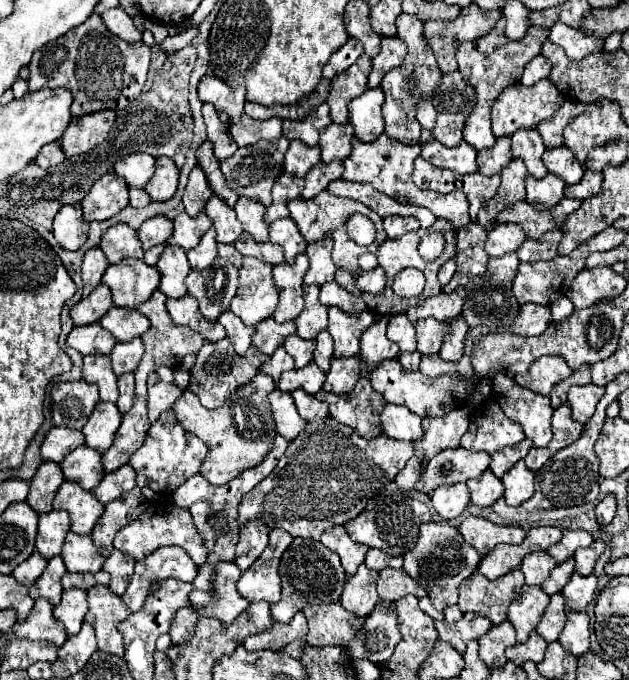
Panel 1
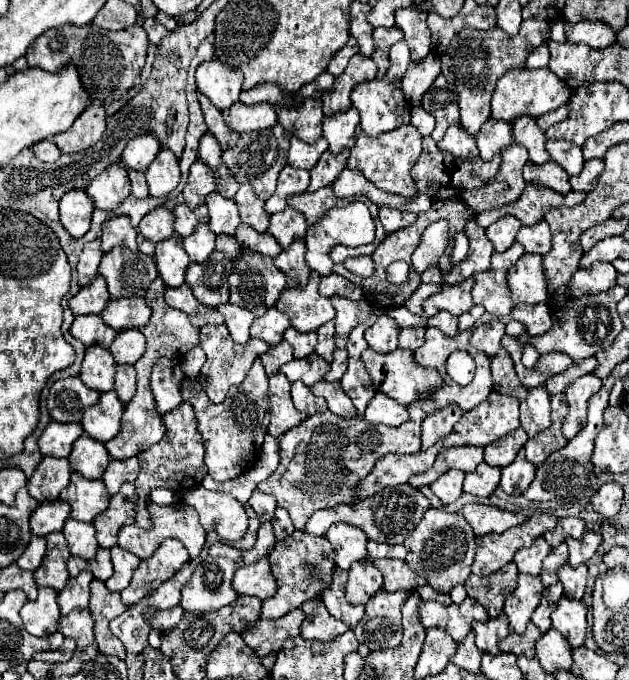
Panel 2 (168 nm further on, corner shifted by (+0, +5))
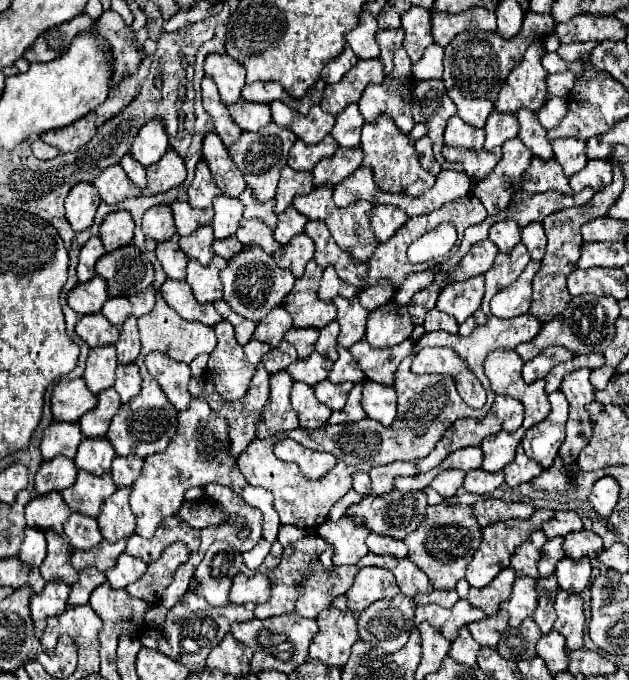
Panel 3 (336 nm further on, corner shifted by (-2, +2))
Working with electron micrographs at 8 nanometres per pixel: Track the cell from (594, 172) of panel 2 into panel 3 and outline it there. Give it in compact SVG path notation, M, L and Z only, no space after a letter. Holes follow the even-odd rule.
M588 161L588 165L570 177L570 187L580 193L584 187L600 191L612 181L612 165L608 161Z

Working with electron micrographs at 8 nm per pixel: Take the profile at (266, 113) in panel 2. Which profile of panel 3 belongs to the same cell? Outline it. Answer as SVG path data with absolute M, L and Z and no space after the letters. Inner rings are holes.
M244 99L236 101L228 107L232 121L244 131L258 131L268 125L270 119L270 105L266 103L248 103Z

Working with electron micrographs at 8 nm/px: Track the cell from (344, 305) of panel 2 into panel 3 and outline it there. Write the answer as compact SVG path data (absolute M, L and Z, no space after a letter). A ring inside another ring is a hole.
M336 297L334 305L338 309L336 321L340 323L338 345L344 347L344 349L348 349L350 345L354 345L356 341L360 341L364 337L368 311L364 311L364 307L358 303L358 297L354 297L354 299Z

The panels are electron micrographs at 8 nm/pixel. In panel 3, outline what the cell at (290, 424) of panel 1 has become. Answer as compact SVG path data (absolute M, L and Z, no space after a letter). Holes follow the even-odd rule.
M286 371L270 375L270 399L256 425L258 439L266 439L266 437L272 437L274 433L298 427L296 411L292 411L292 405L290 405L292 383L294 381Z

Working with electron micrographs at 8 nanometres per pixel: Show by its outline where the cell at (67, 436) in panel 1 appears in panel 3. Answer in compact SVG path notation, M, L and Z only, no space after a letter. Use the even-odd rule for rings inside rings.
M54 421L44 431L44 437L42 437L42 443L40 443L42 457L52 459L52 457L58 457L58 455L66 455L66 457L72 459L76 455L76 449L78 449L82 437L84 435L82 435L78 423Z

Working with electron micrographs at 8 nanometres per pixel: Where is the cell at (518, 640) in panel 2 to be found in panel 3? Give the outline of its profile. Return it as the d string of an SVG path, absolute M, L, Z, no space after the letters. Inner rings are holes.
M532 617L524 619L518 629L508 627L498 643L498 653L504 659L522 661L532 659L536 655L536 641L542 637L542 631L534 623Z

